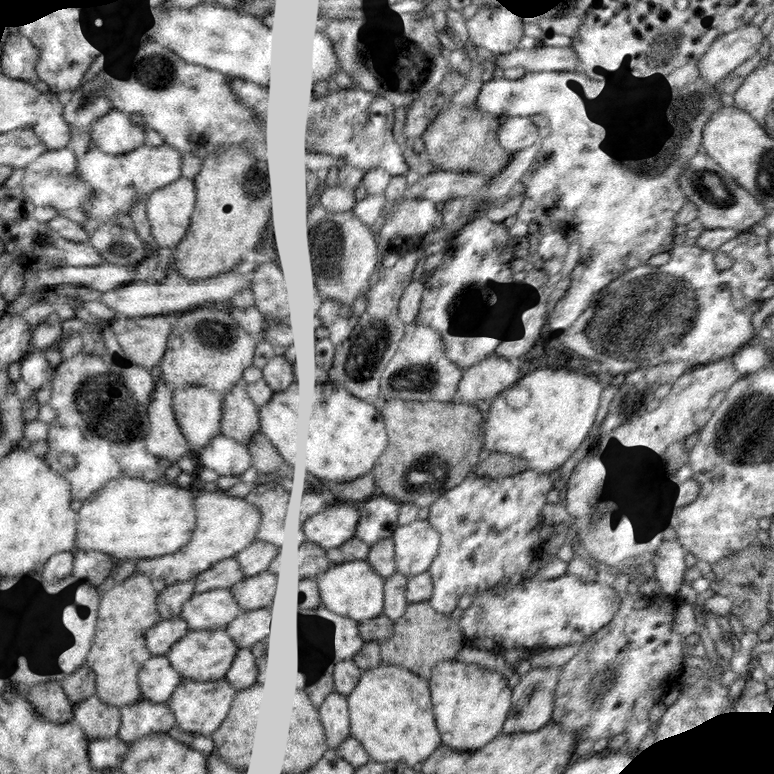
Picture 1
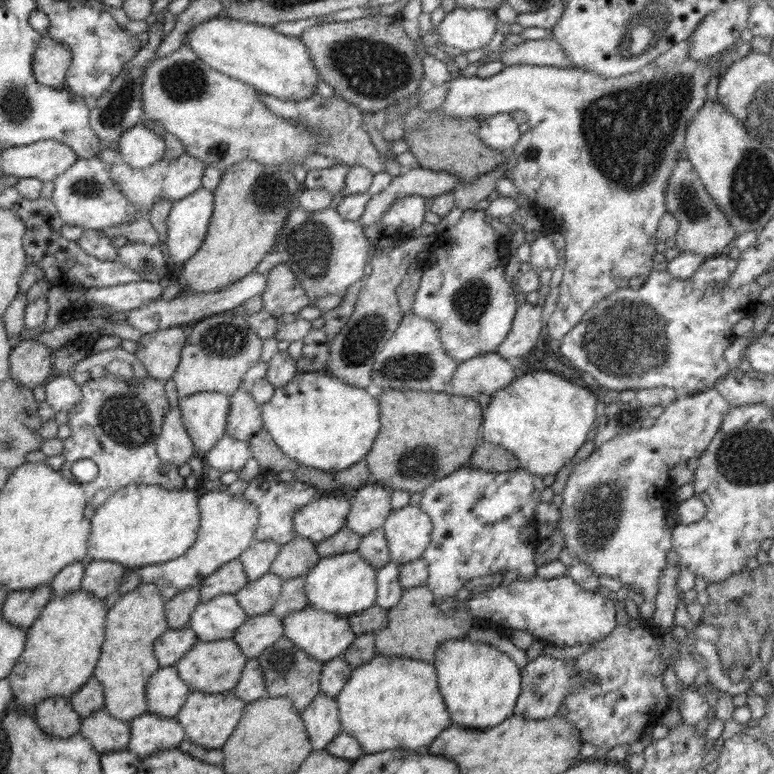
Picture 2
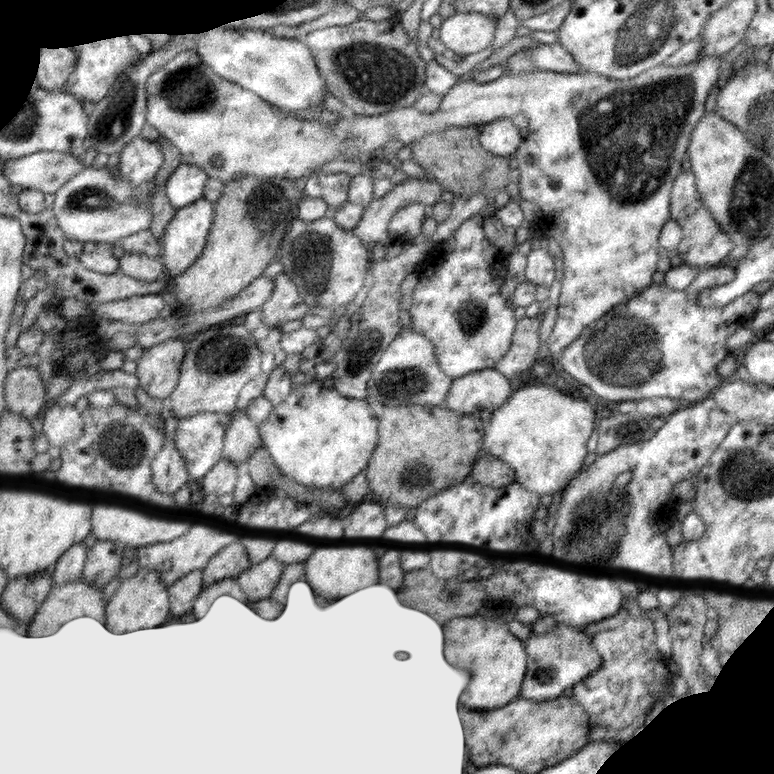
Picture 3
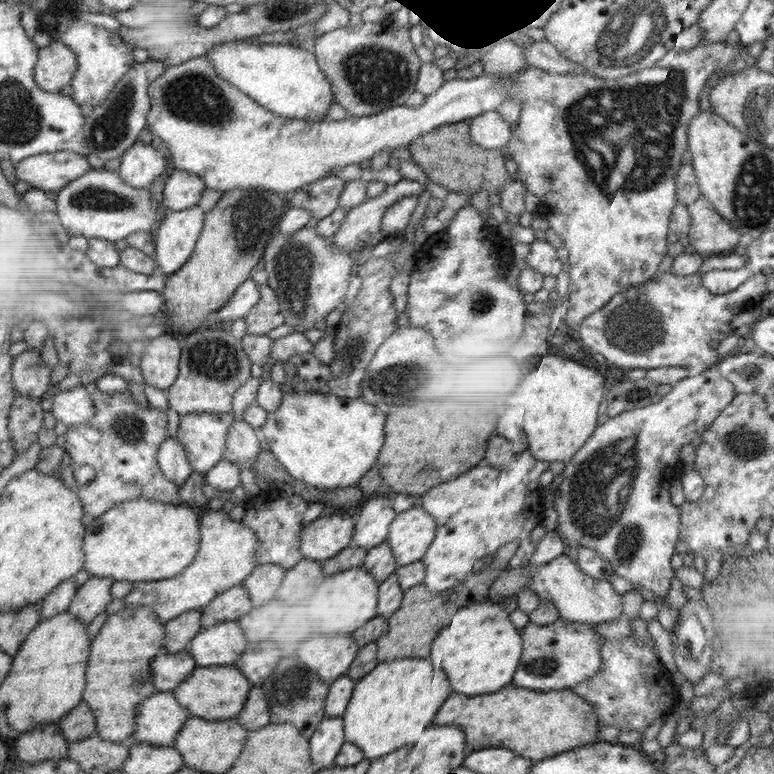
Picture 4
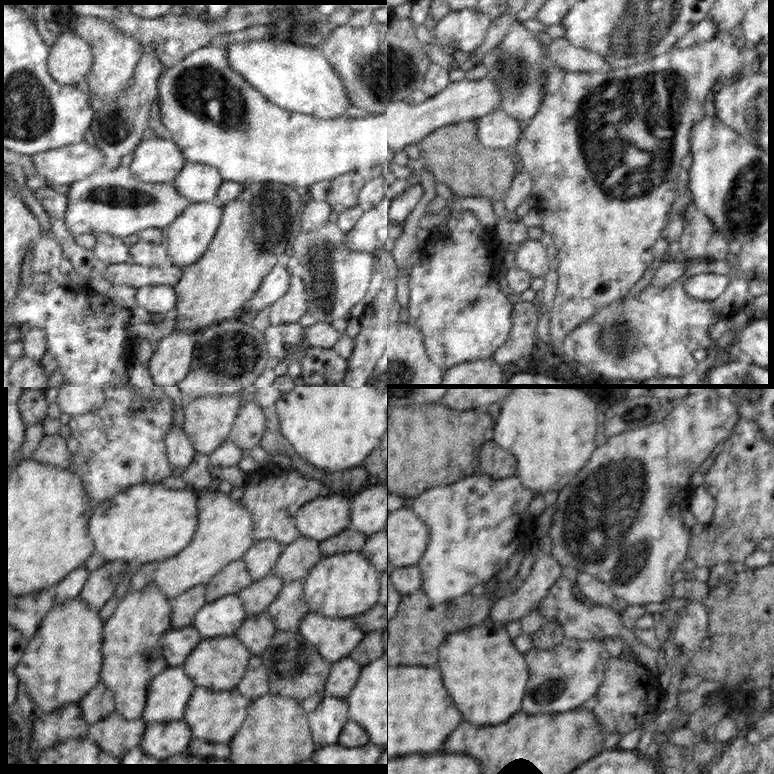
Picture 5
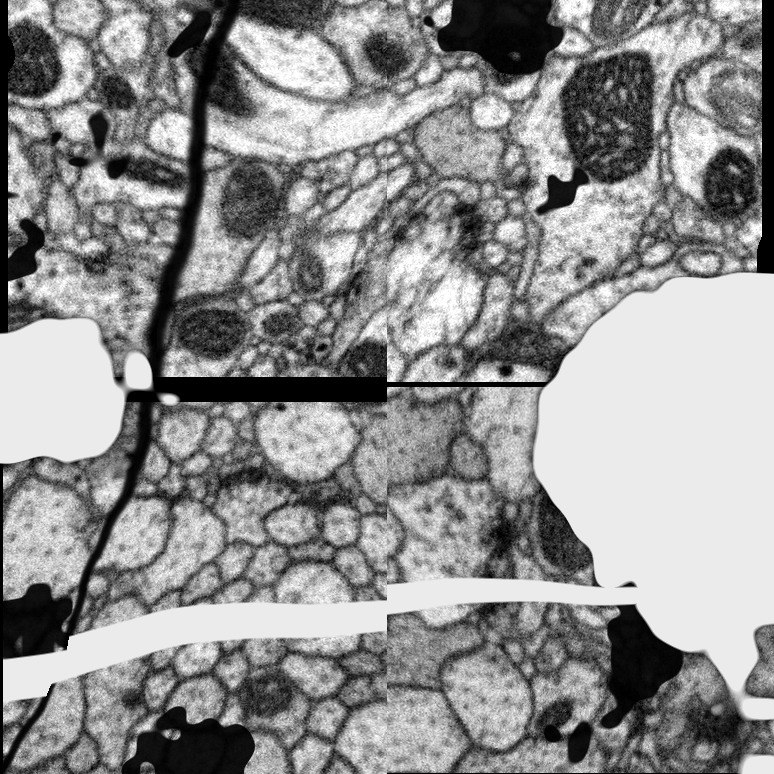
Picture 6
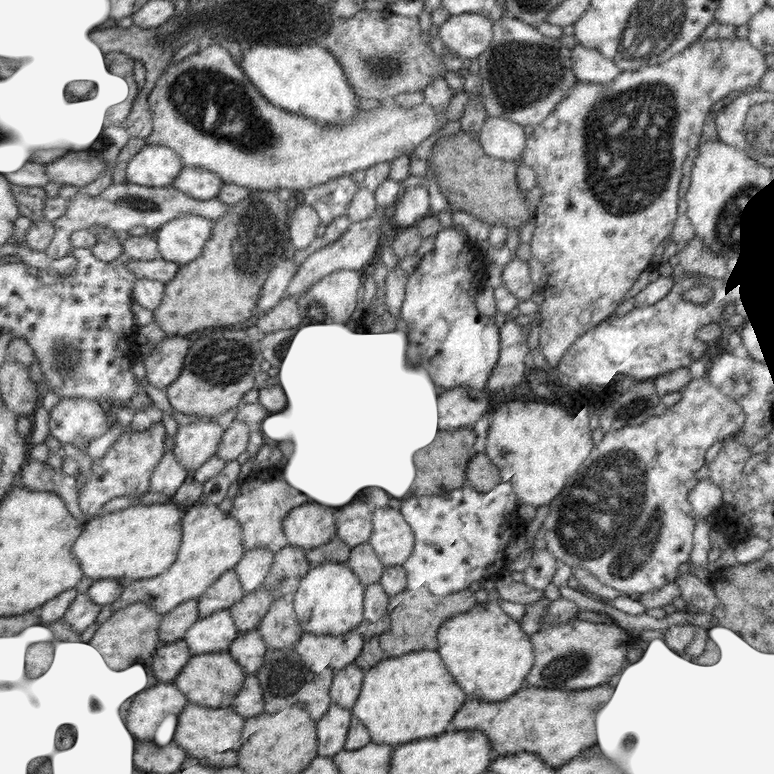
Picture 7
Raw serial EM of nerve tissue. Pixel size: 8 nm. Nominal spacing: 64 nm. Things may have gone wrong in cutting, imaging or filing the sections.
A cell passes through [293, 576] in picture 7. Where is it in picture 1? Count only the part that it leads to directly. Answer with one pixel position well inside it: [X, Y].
[308, 561]

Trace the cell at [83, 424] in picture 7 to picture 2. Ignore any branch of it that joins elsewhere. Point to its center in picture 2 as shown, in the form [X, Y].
[62, 394]

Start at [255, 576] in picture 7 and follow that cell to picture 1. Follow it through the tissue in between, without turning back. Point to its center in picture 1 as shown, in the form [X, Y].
[254, 560]

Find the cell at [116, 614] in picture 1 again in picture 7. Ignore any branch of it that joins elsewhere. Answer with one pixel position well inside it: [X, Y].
[119, 652]

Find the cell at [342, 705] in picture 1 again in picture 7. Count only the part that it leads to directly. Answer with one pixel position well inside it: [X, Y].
[332, 731]

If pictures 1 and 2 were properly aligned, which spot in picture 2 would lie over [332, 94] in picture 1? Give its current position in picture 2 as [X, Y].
[304, 98]

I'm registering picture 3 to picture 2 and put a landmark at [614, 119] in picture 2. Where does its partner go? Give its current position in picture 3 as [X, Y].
[613, 124]

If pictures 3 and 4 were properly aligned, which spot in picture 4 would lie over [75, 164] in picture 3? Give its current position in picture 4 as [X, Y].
[74, 164]

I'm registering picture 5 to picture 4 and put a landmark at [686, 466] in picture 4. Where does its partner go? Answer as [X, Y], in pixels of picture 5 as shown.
[693, 489]

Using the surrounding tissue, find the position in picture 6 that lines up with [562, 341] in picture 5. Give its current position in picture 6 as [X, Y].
[538, 316]

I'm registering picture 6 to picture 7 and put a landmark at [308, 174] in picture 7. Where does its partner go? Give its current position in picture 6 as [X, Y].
[308, 151]

